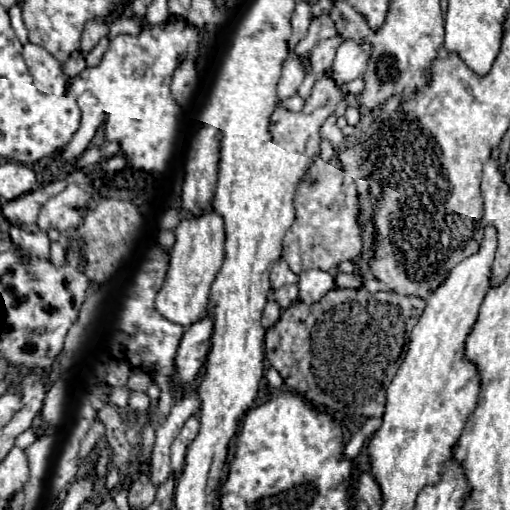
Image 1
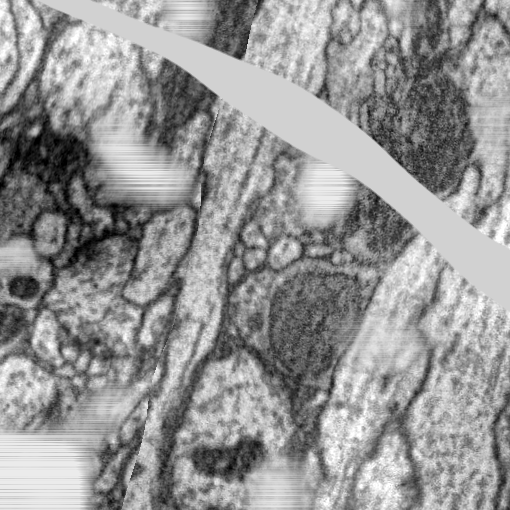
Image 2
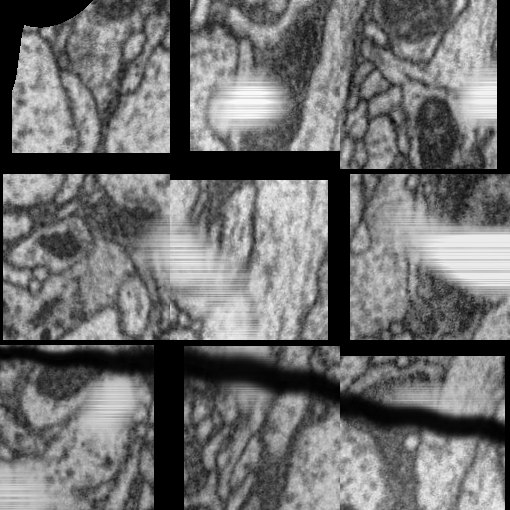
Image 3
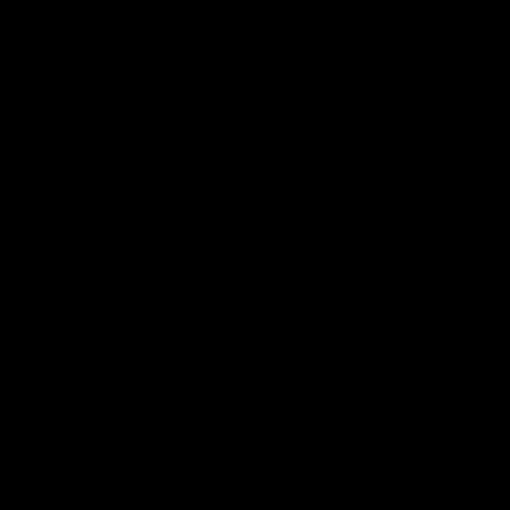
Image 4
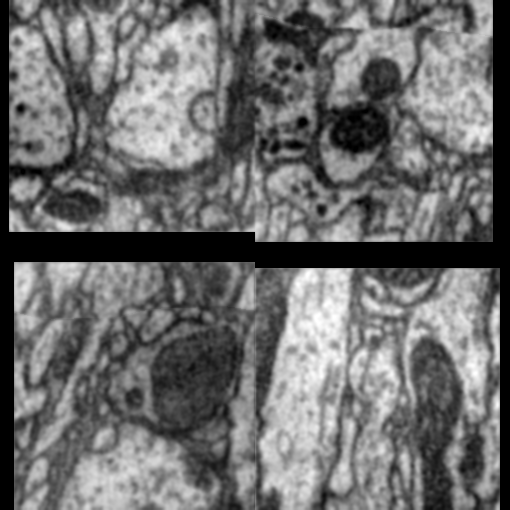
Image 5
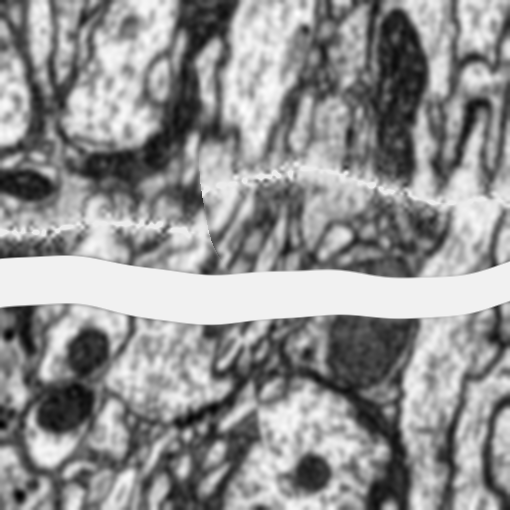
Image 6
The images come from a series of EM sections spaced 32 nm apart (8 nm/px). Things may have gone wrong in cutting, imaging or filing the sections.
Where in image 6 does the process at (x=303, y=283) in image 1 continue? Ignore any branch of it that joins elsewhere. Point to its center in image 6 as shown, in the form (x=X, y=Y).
(x=339, y=236)

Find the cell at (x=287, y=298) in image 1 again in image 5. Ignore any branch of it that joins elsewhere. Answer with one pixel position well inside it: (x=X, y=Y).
(x=120, y=344)

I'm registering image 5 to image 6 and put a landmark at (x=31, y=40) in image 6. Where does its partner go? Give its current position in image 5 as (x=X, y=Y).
(x=69, y=50)

